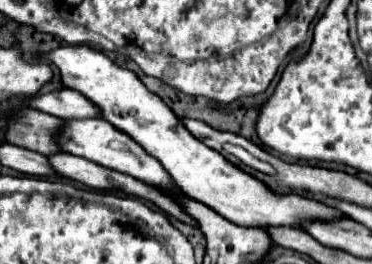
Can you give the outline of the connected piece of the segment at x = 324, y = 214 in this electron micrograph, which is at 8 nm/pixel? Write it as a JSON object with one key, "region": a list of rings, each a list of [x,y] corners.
{"region":[[[65,45],[47,53],[47,59],[57,65],[61,83],[67,89],[79,91],[83,97],[87,97],[99,109],[105,121],[129,135],[149,155],[153,155],[185,195],[203,201],[225,219],[243,227],[299,227],[303,219],[329,221],[341,215],[337,209],[303,199],[299,195],[273,195],[263,181],[241,171],[221,153],[191,137],[191,133],[183,129],[177,115],[159,97],[155,97],[155,93],[149,93],[133,71],[115,65],[101,51],[95,51],[87,45]]]}

